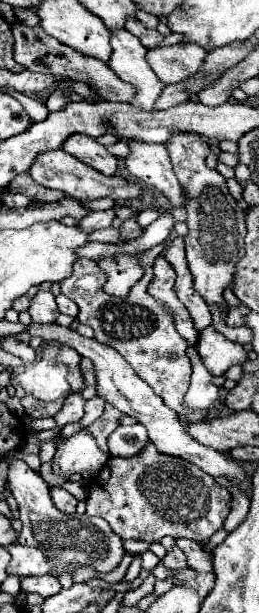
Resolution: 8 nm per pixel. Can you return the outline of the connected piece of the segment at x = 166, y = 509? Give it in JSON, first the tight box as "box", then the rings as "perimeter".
{"box":[86,443,230,543],"perimeter":[[[148,443],[136,457],[120,459],[112,457],[106,467],[100,471],[98,479],[90,485],[90,497],[86,499],[86,515],[102,517],[108,521],[110,529],[122,539],[142,539],[142,541],[160,541],[164,535],[172,539],[184,537],[198,543],[208,543],[214,531],[218,531],[230,513],[230,493],[216,485],[214,479],[198,469],[192,463],[186,463],[178,457],[168,457],[156,451],[152,443]]]}

